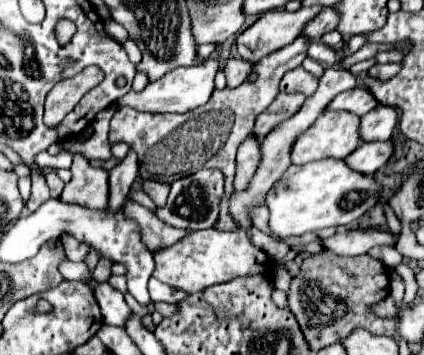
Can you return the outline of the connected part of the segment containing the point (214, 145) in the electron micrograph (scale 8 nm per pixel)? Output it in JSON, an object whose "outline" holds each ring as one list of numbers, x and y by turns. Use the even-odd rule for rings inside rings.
{"outline":[[301,35,293,43,285,45,283,49,263,57,253,65,253,73,257,75,253,81,245,79,239,87,231,89,215,89,211,99,195,107,187,113,141,113,133,107,119,107,111,119,111,129,109,129,109,141,125,141,129,143,131,149,137,151,139,157,139,175,143,179,157,179,163,183,173,183,179,177,187,177,199,169,205,167,215,167,225,173,225,195,223,195,223,205,221,205,221,215,219,221,215,223,215,229,227,229,233,231,239,225,235,223,235,217,229,213,229,201,235,193,233,179,235,179,235,155,237,147,241,145,243,137,247,137,253,131,255,119,261,111,269,107,269,103,277,97,279,93,279,81,281,77,301,65,301,61,307,57,311,39],[171,135,171,139,165,139]]}

